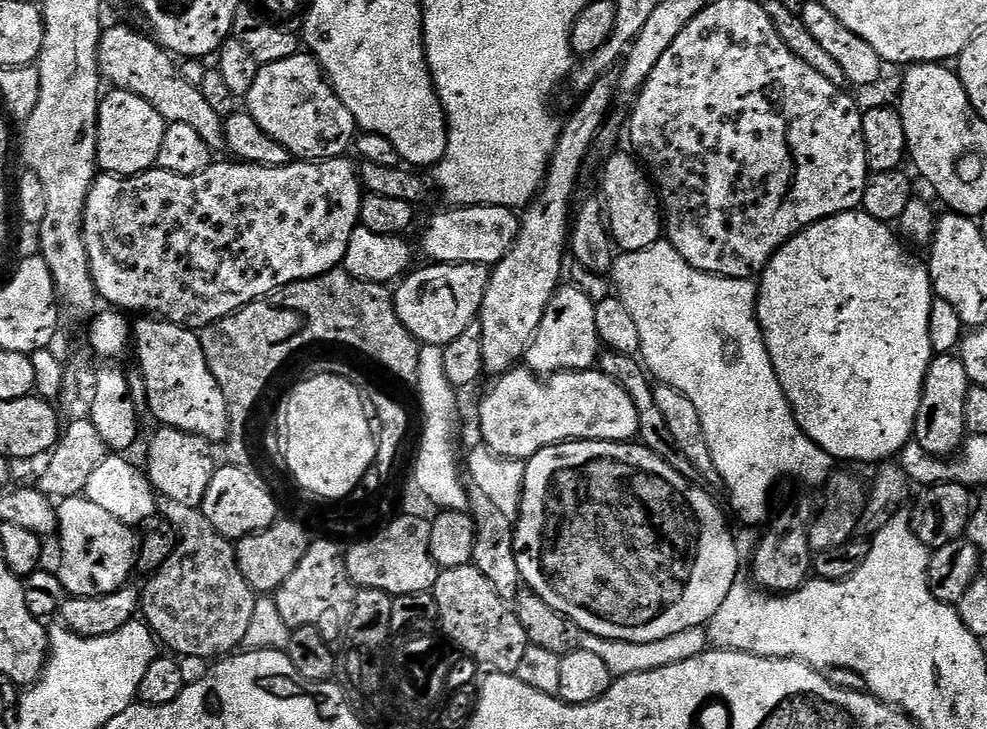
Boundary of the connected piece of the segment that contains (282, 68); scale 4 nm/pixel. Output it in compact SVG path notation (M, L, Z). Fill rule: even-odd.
M311 54L282 58L282 62L262 64L258 78L246 97L246 111L300 162L319 162L343 157L358 135L356 119L328 83L324 69Z

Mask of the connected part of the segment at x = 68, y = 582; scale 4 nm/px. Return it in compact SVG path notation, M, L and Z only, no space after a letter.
M83 494L59 501L56 517L60 523L58 575L68 596L114 594L133 579L138 536L129 525L118 522L114 514L106 514L102 506L94 506Z

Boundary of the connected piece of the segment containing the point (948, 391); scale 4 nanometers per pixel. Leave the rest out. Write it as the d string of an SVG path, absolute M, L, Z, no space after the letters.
M933 355L930 366L926 370L922 398L918 406L918 418L914 439L931 456L952 458L959 453L965 439L966 426L966 394L970 381L966 374L966 366L960 361L959 355Z

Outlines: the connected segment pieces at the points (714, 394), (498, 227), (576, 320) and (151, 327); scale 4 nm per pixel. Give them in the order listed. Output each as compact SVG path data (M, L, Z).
M662 238L657 244L646 250L620 252L613 259L610 280L614 288L614 283L616 283L617 289L615 288L615 291L618 293L620 300L626 302L626 310L630 310L630 315L633 316L634 323L638 326L638 335L642 337L640 356L645 369L660 384L669 384L674 390L686 394L686 398L690 398L690 402L694 402L694 406L698 409L698 418L702 418L702 431L706 434L706 442L710 445L710 458L714 458L716 476L728 488L731 496L731 511L736 511L744 519L744 522L751 521L748 520L751 516L763 514L768 506L768 495L771 494L772 487L775 486L776 480L782 479L783 476L793 476L796 480L805 480L808 484L816 484L819 480L821 482L827 481L833 475L834 461L832 456L826 454L826 450L819 448L798 426L796 416L792 413L792 407L788 405L786 394L774 374L774 366L770 362L770 354L766 350L764 335L760 329L760 324L756 320L758 284L755 279L735 280L729 276L711 276L702 270L694 270L694 266L690 266L690 262L686 262L686 258L682 258L682 254L678 254L678 250L674 250L674 246L669 244L667 239Z
M452 206L428 220L424 228L424 252L433 264L482 264L495 266L506 258L520 229L520 216L502 206Z
M561 286L550 298L546 314L542 314L540 328L532 340L523 363L528 371L541 378L547 378L555 372L586 372L597 363L602 352L598 338L598 325L594 322L596 306L575 286Z
M140 318L134 324L134 352L140 359L138 370L144 375L146 394L148 395L147 411L157 421L157 425L166 428L177 428L200 436L209 442L227 441L228 439L228 407L226 398L222 398L222 386L218 386L218 378L210 374L210 366L206 366L206 354L202 354L202 342L193 329L184 328L180 324L172 324L169 320L159 318Z

